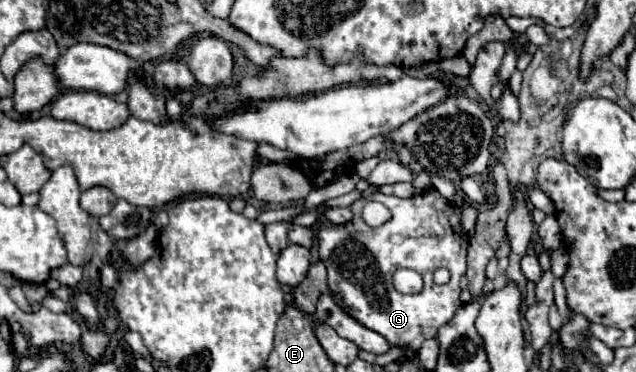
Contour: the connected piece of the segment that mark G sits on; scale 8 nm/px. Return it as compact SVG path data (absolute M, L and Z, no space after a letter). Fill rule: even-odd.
M438 191L416 193L410 199L374 193L358 199L350 209L354 213L352 223L332 225L324 221L318 229L320 259L328 269L328 287L340 295L340 301L354 319L380 333L390 347L406 347L418 353L422 343L436 335L462 305L460 281L466 273L468 235L460 225L460 209L444 201ZM370 199L384 203L392 213L392 219L376 229L368 227L362 219L362 209ZM400 267L414 269L424 277L424 291L420 295L404 295L394 289L392 275ZM438 267L450 269L450 283L436 285L432 281Z

